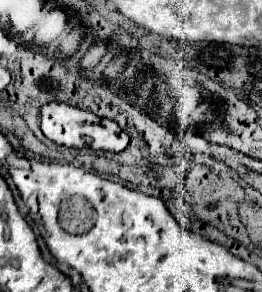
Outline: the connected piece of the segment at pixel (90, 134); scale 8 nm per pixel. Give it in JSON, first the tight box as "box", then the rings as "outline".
{"box":[41,104,129,152],"outline":[[[45,104],[41,108],[41,130],[43,134],[61,146],[67,148],[93,148],[93,150],[107,150],[107,152],[123,152],[129,144],[129,136],[117,126],[117,122],[109,118],[99,118],[91,112],[67,106],[67,104]]]}

